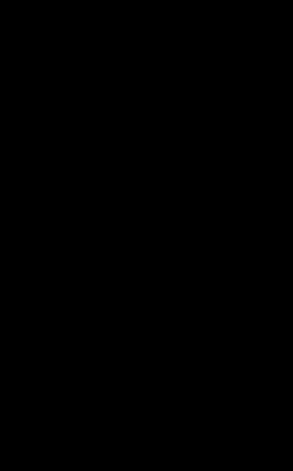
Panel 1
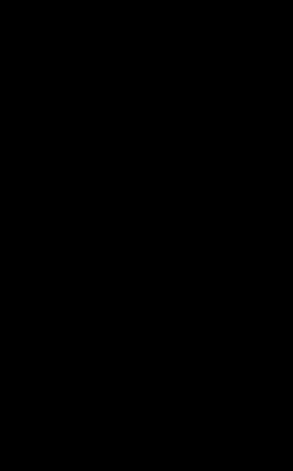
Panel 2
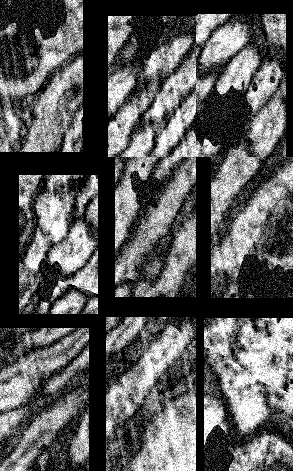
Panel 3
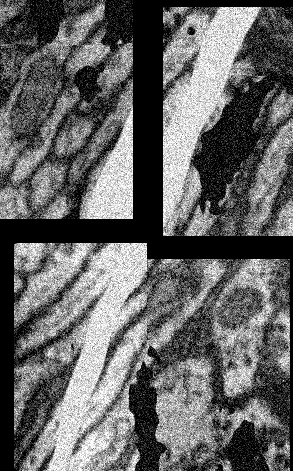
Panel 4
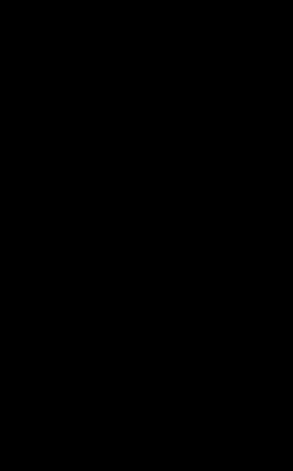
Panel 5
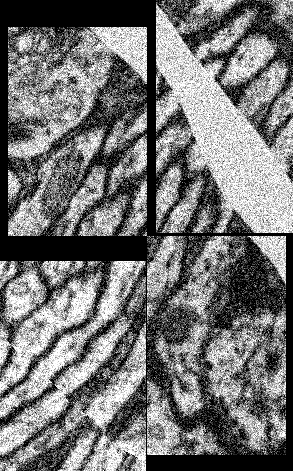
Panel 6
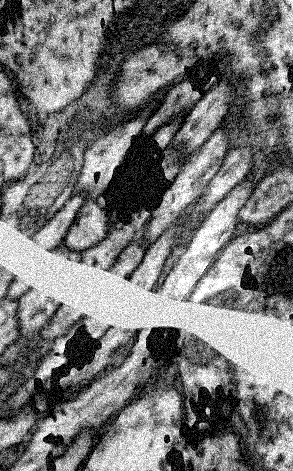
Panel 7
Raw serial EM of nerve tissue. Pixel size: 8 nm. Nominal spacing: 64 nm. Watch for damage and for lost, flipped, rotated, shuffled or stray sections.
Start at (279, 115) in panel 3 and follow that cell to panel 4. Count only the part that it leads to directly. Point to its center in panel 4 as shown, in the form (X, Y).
(284, 145)

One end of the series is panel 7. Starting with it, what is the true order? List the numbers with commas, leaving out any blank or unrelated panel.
7, 4, 6, 3

